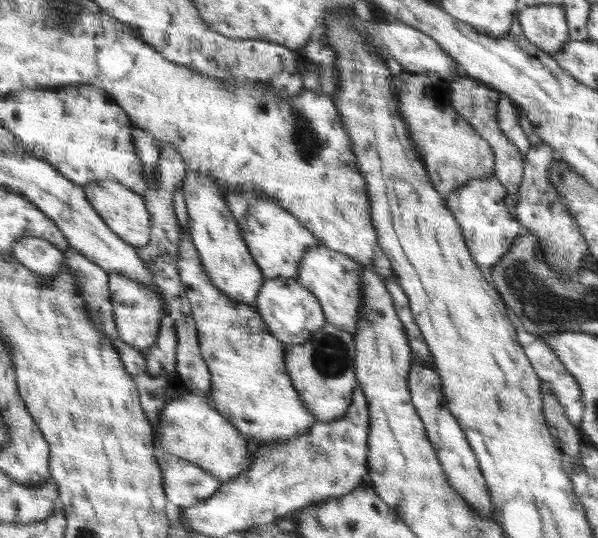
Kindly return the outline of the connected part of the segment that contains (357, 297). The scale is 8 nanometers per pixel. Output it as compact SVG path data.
M322 245L308 248L304 252L294 278L318 298L328 324L335 325L354 335L359 323L359 311L363 304L363 293L361 292L363 285L359 276L363 269L363 265L351 257Z

